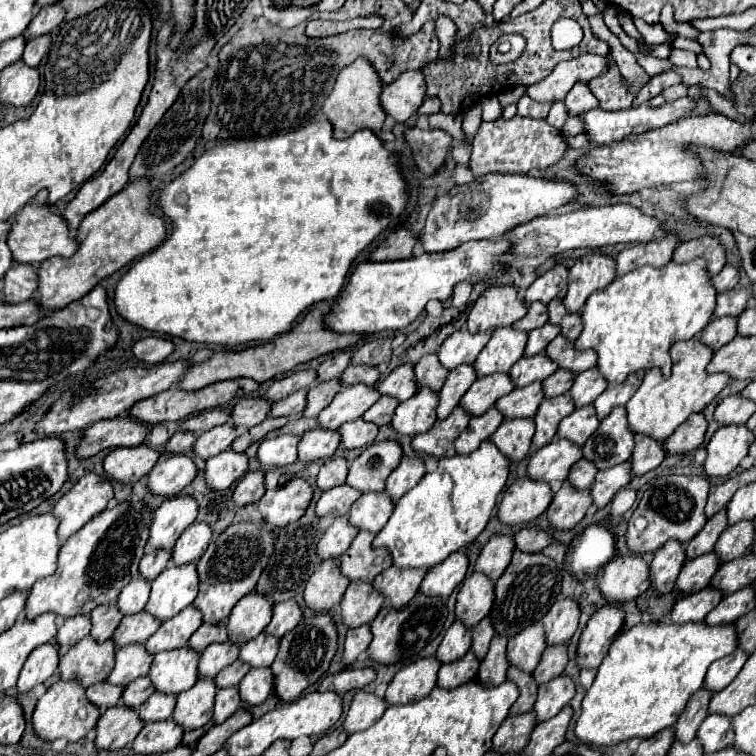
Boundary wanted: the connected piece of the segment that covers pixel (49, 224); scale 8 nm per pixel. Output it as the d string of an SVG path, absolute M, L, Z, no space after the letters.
M39 191L33 197L33 201L15 215L15 223L9 235L9 245L11 245L15 263L41 265L49 257L55 257L55 255L71 257L77 251L77 239L71 235L67 227L67 219L59 213L53 213L51 205L47 205L47 197L49 197L47 191Z

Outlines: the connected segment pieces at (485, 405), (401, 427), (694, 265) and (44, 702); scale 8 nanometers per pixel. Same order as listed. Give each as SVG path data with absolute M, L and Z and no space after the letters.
M507 373L493 375L493 377L487 377L487 379L477 379L471 385L471 389L461 397L459 407L465 413L469 413L471 417L479 417L479 415L483 415L483 411L491 409L497 399L511 393L513 387L515 385L511 383Z
M421 389L411 399L399 403L393 413L391 429L399 435L421 435L435 425L435 395L431 389Z
M693 259L691 263L677 265L677 263L667 263L661 269L653 267L639 267L613 283L609 283L603 291L593 293L583 311L581 311L581 321L583 321L583 331L575 341L575 347L585 351L585 349L595 349L597 351L597 369L599 373L609 381L609 383L623 383L631 373L637 371L649 371L653 367L661 369L663 377L667 379L667 351L675 341L685 341L697 335L713 315L715 307L715 289L711 287L711 277L705 271L703 259Z
M57 681L47 689L47 693L37 701L33 711L33 731L41 741L53 741L65 737L69 743L77 743L83 735L87 735L99 719L99 709L89 703L85 697L85 689L75 681Z

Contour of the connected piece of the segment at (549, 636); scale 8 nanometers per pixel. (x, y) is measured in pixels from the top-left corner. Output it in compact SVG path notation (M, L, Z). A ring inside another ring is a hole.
M559 599L543 617L547 647L567 643L579 623L579 605L573 599Z

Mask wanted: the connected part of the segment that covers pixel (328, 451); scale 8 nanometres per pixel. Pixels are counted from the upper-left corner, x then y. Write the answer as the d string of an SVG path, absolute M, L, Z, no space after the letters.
M313 429L305 433L299 441L299 461L323 461L335 455L339 447L339 433L337 431L319 431Z

